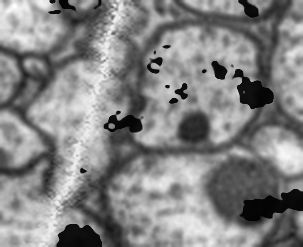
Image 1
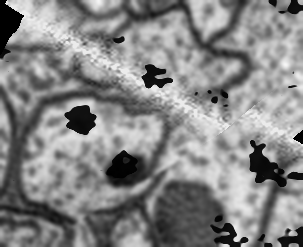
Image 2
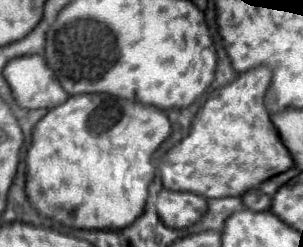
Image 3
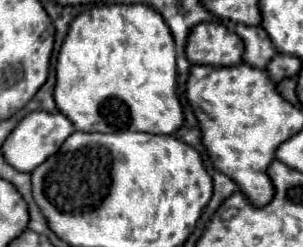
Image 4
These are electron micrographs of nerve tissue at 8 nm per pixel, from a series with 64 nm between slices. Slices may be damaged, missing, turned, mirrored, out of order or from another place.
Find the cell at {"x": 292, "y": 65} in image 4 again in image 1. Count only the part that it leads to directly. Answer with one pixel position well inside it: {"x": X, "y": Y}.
{"x": 36, "y": 68}

